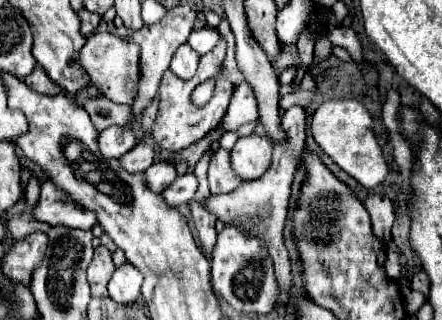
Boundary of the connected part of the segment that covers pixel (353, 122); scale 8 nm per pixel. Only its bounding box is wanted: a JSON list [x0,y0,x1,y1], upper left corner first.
[312,100,388,188]

